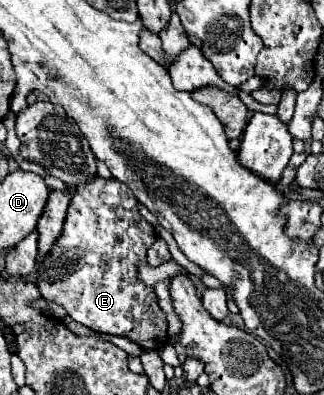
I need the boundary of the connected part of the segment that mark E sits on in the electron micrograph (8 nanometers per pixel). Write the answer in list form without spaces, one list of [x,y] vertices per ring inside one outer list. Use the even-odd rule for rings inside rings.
[[[95,178],[79,184],[71,198],[63,232],[47,258],[37,264],[37,288],[41,296],[67,310],[67,314],[93,332],[125,336],[143,350],[161,350],[167,344],[167,316],[157,304],[157,294],[137,276],[139,262],[145,262],[147,248],[155,242],[155,228],[139,214],[137,198],[115,178]]]

